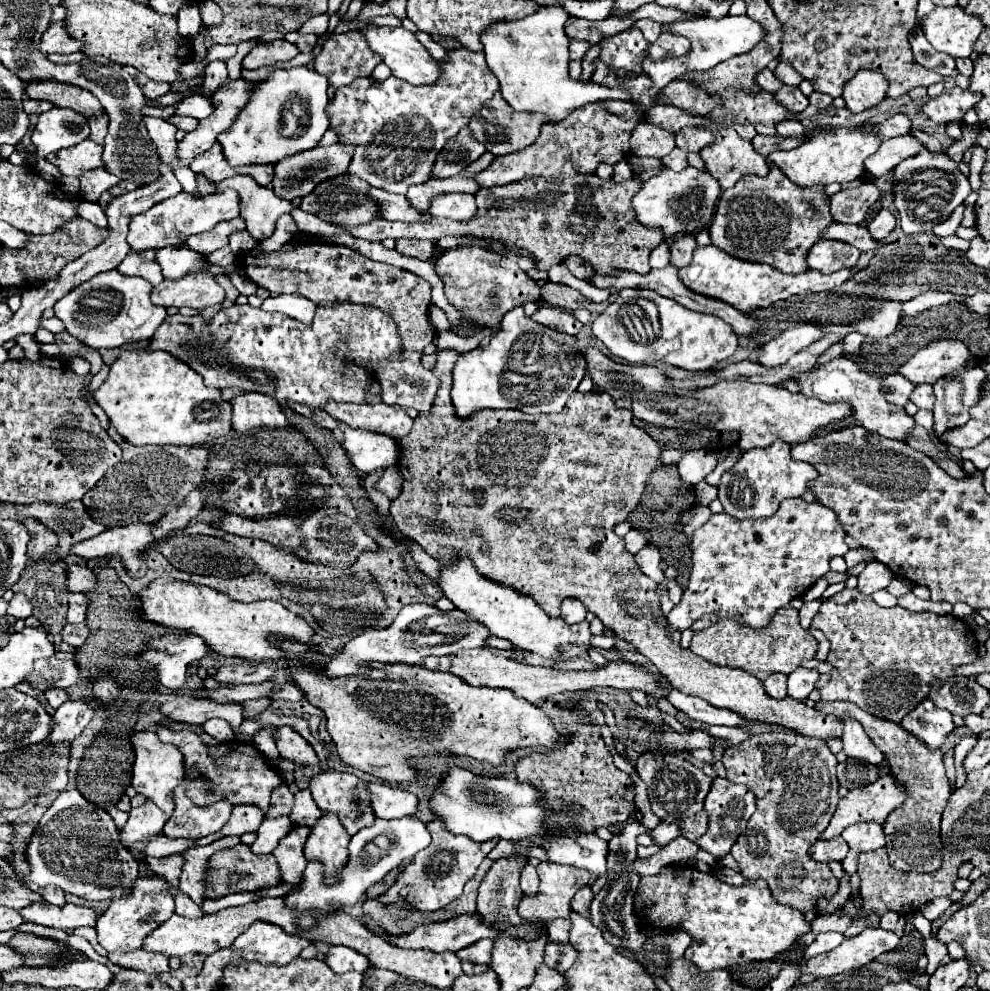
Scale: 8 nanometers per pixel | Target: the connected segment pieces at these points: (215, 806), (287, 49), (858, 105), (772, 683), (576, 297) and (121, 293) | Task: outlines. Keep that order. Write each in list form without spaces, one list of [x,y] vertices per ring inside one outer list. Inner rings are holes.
[[[189,767],[185,771],[183,781],[175,787],[175,811],[167,825],[163,827],[163,833],[167,837],[187,837],[187,839],[197,839],[205,837],[211,833],[217,833],[231,817],[233,805],[227,799],[219,799],[207,807],[197,807],[189,797],[187,797],[187,787],[189,783],[199,775],[197,767]]]
[[[277,39],[269,43],[257,43],[251,53],[243,59],[245,69],[259,69],[267,65],[275,65],[277,61],[289,61],[299,55],[299,47],[295,43]]]
[[[861,69],[859,73],[855,73],[853,79],[845,83],[843,99],[851,113],[861,113],[863,109],[881,103],[887,97],[885,91],[887,91],[887,81],[883,79],[883,75]]]
[[[773,673],[769,679],[763,681],[767,693],[775,699],[781,699],[787,695],[787,675],[785,673]]]
[[[547,281],[543,287],[541,287],[541,303],[545,301],[547,305],[551,307],[561,307],[561,309],[567,309],[567,311],[575,311],[577,307],[585,307],[591,313],[601,313],[602,308],[606,303],[597,304],[592,301],[585,301],[583,295],[567,285],[561,285],[561,283],[553,283],[553,281]]]
[[[113,271],[107,273],[99,273],[95,275],[91,281],[81,283],[77,289],[73,289],[71,293],[67,293],[65,297],[61,297],[55,303],[55,317],[59,317],[65,323],[65,329],[77,337],[79,341],[83,341],[85,345],[93,347],[93,349],[101,349],[101,347],[121,347],[127,343],[137,343],[143,339],[151,339],[153,333],[159,329],[159,325],[165,321],[167,311],[165,307],[153,305],[149,299],[153,285],[143,279],[143,277],[127,277]],[[93,291],[109,291],[117,295],[117,301],[105,301],[107,309],[95,309],[91,305],[85,305],[83,299],[89,297]]]

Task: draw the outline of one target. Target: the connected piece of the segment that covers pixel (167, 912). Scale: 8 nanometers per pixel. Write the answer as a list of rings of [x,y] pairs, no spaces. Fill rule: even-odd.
[[[139,877],[135,879],[131,893],[121,895],[119,899],[113,899],[109,909],[99,917],[95,929],[99,929],[99,943],[107,951],[137,951],[143,949],[143,939],[159,927],[159,923],[167,921],[175,913],[175,901],[171,899],[171,893],[167,891],[167,883],[159,881],[159,877]]]

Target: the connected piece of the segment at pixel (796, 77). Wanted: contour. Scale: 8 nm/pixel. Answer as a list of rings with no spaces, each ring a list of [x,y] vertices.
[[[779,61],[779,65],[775,67],[775,77],[779,77],[779,81],[783,81],[785,85],[799,85],[803,81],[803,77],[787,61]]]

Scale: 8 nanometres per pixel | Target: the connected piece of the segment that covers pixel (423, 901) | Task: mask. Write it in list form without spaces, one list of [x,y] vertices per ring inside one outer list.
[[[441,819],[431,821],[427,825],[427,831],[433,837],[431,845],[415,855],[413,863],[409,863],[405,867],[405,871],[401,873],[397,883],[387,893],[381,895],[383,901],[395,903],[399,897],[405,897],[413,907],[417,907],[421,911],[443,909],[447,903],[451,903],[453,899],[457,899],[463,893],[465,883],[475,875],[481,861],[499,841],[499,839],[489,839],[489,841],[477,843],[467,835],[453,835]]]

